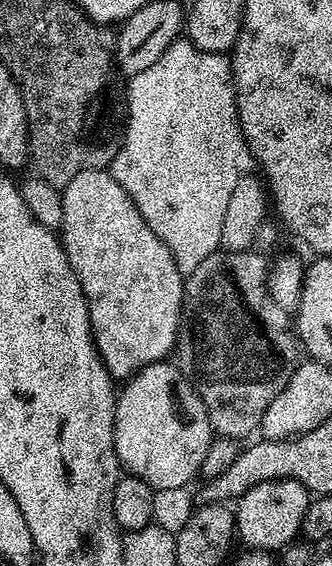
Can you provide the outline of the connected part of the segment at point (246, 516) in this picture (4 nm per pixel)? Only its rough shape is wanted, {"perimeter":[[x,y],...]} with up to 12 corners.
{"perimeter":[[294,480],[251,486],[235,504],[246,549],[298,539],[310,492]]}

